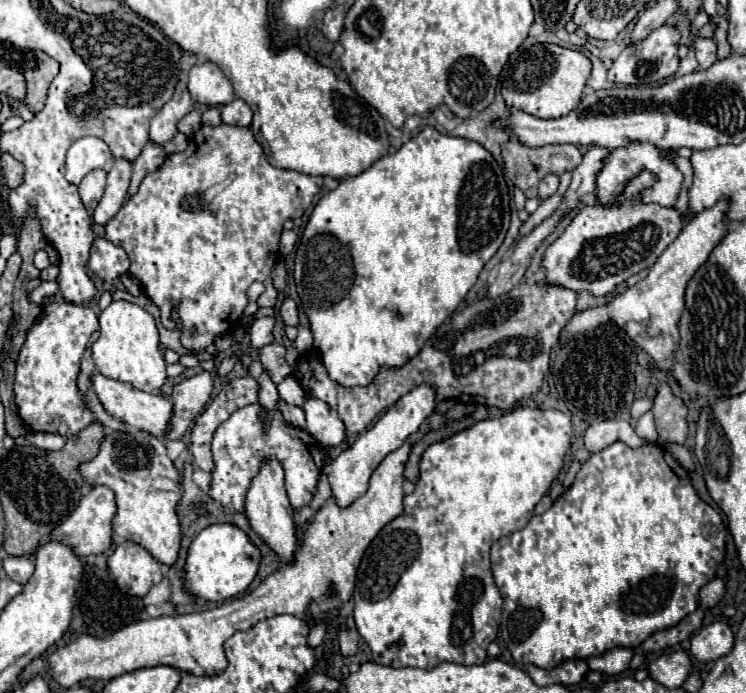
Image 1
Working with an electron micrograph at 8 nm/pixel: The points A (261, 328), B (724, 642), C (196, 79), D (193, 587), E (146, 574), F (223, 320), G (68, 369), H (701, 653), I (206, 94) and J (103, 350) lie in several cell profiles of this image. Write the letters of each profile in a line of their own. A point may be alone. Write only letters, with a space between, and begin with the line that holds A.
A
B H
C I
D
E
F
G
J

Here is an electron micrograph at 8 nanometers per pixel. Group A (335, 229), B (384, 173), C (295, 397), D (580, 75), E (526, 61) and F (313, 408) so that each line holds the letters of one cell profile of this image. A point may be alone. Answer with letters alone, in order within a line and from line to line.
A B
C
D E
F

